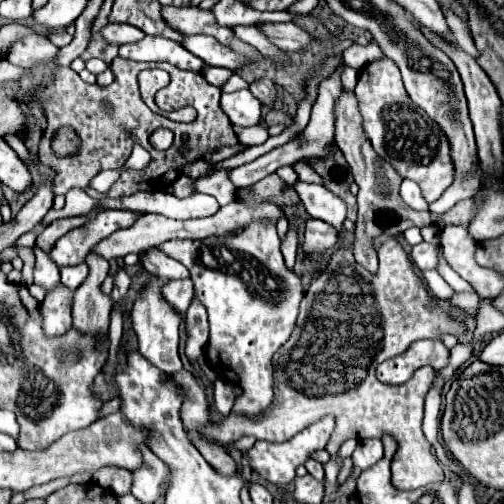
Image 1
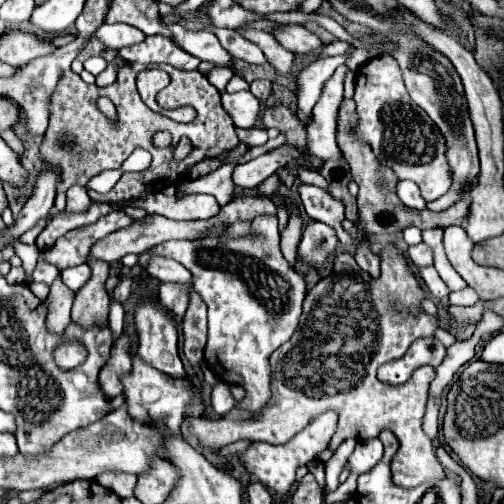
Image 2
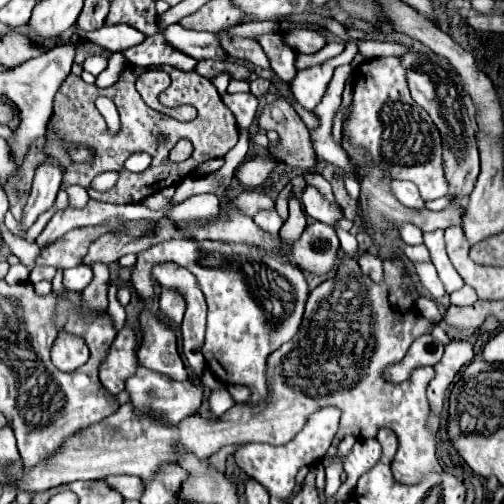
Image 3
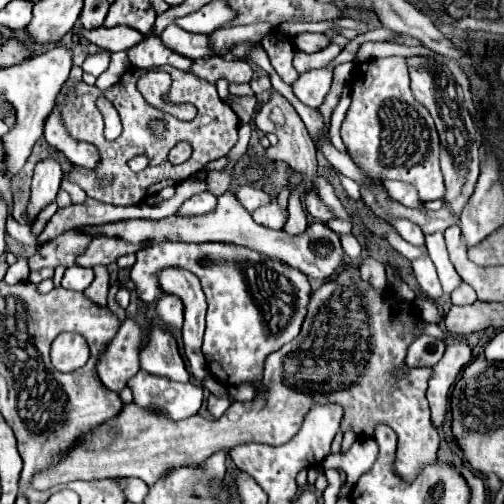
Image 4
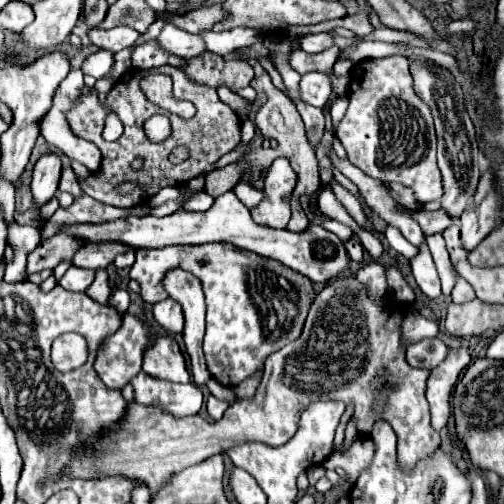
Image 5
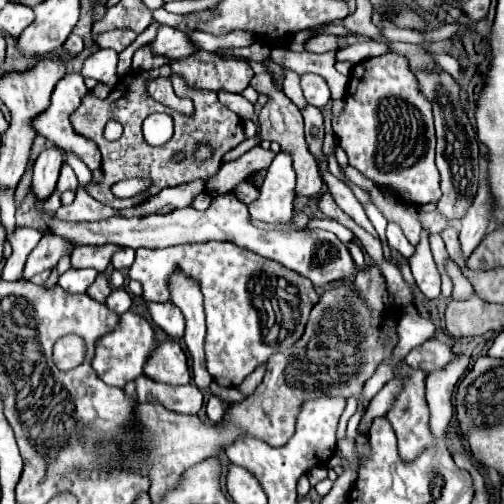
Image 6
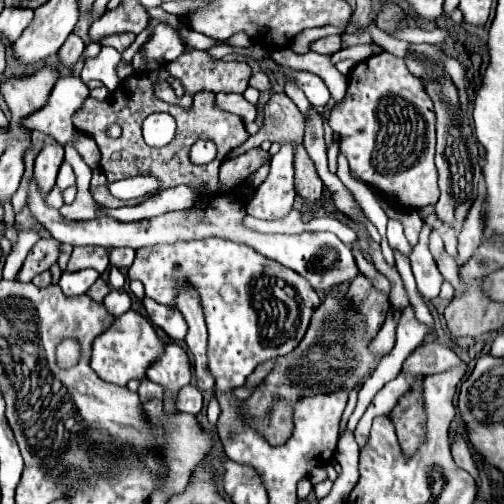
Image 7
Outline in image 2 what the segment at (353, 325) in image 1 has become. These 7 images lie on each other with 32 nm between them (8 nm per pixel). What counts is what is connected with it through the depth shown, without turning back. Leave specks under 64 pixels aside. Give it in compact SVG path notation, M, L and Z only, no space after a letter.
M386 244L380 252L380 276L372 278L368 272L364 272L354 256L350 252L338 252L332 262L332 276L318 280L306 294L302 302L302 314L300 324L292 338L282 344L270 358L272 364L272 400L266 408L262 408L256 414L250 414L246 410L232 408L226 416L220 420L192 420L182 424L182 434L188 444L192 444L198 452L204 448L218 450L226 444L232 444L242 438L250 438L254 442L268 442L268 444L284 444L292 436L296 436L306 424L310 424L318 414L322 412L336 412L338 414L338 428L334 432L334 438L330 440L328 448L336 452L336 448L346 438L378 438L382 430L390 430L398 442L400 448L392 458L392 480L396 486L402 488L416 488L420 484L426 484L436 478L444 478L444 468L436 458L434 444L422 430L422 418L426 410L426 398L430 382L434 380L436 372L434 368L422 366L412 374L412 382L392 386L378 382L376 370L380 364L400 358L408 346L424 336L434 336L438 328L450 330L448 316L428 316L422 310L422 300L426 298L424 288L420 288L416 276L412 274L408 260L404 252L394 244Z

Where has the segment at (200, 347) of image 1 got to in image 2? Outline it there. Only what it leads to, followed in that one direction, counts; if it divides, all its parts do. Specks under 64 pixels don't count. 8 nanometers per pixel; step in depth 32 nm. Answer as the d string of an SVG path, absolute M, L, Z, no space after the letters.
M190 290L190 306L182 320L184 330L184 354L192 366L200 366L202 352L206 346L206 308L200 302L198 292Z

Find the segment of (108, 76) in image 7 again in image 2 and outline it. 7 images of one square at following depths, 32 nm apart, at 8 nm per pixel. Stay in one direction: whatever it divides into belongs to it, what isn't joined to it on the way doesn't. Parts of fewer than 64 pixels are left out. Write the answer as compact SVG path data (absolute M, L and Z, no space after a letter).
M96 56L96 58L88 58L88 60L84 62L84 68L86 68L88 72L92 72L94 76L96 76L96 74L100 74L106 66L108 66L108 64L106 64L106 60L104 60L104 58L100 58L100 56Z

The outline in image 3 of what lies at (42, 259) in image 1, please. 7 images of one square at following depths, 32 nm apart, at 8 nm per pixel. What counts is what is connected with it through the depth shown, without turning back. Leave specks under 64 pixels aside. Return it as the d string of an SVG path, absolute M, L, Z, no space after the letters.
M36 266L36 268L32 270L32 274L30 274L30 280L32 280L32 282L40 282L40 280L52 282L54 274L56 274L56 268L52 268L52 266Z

